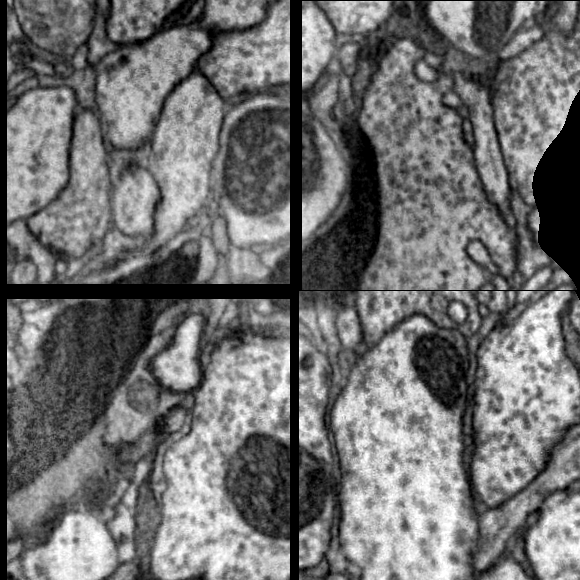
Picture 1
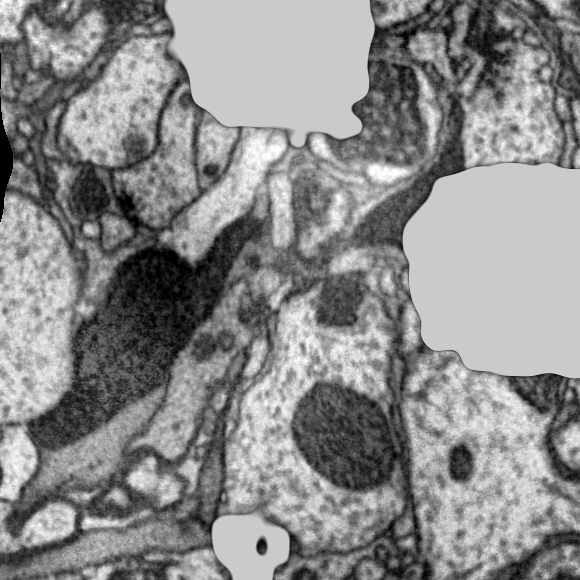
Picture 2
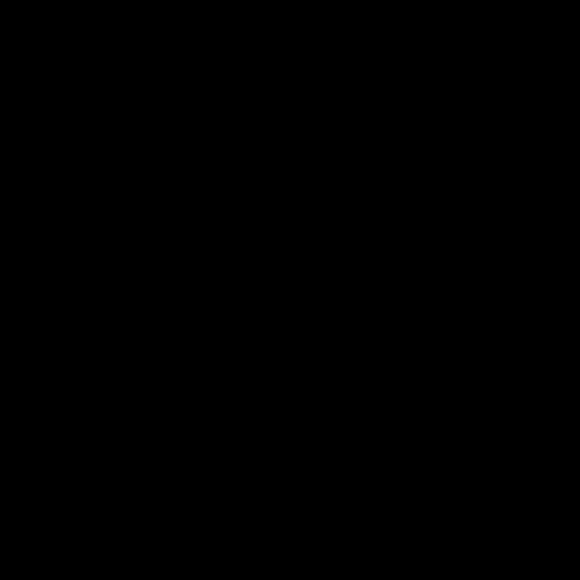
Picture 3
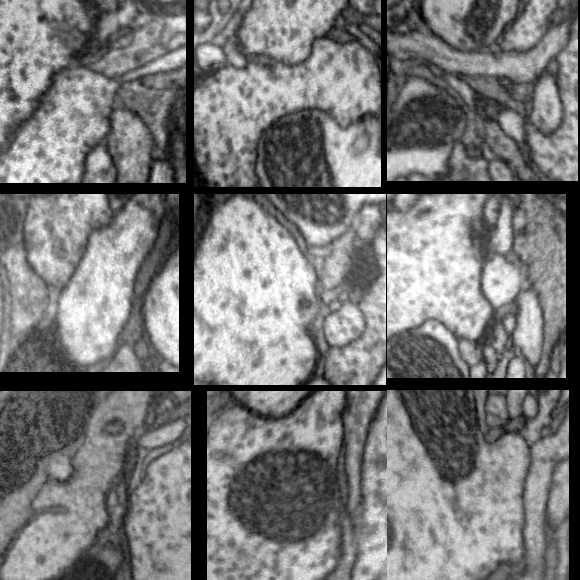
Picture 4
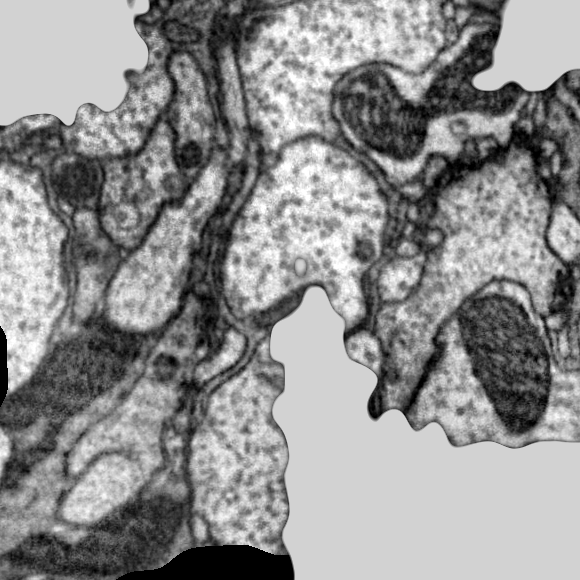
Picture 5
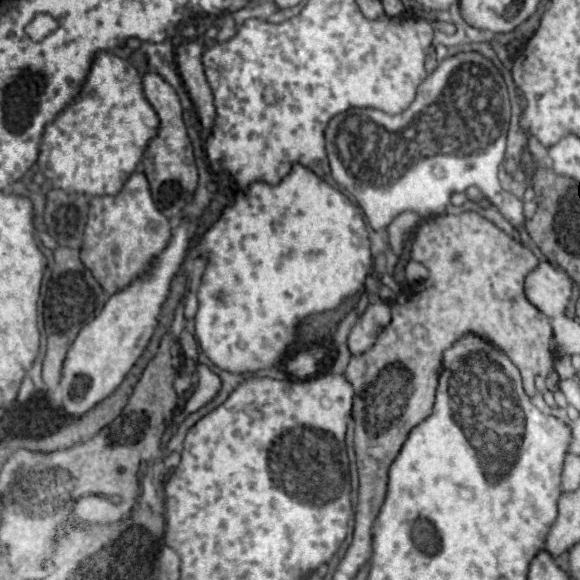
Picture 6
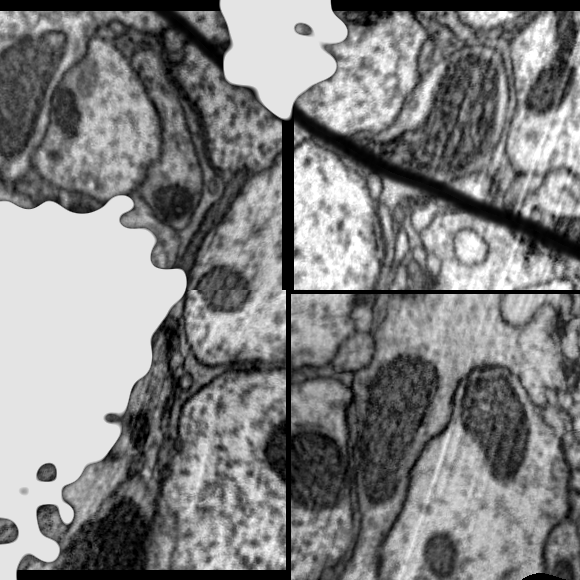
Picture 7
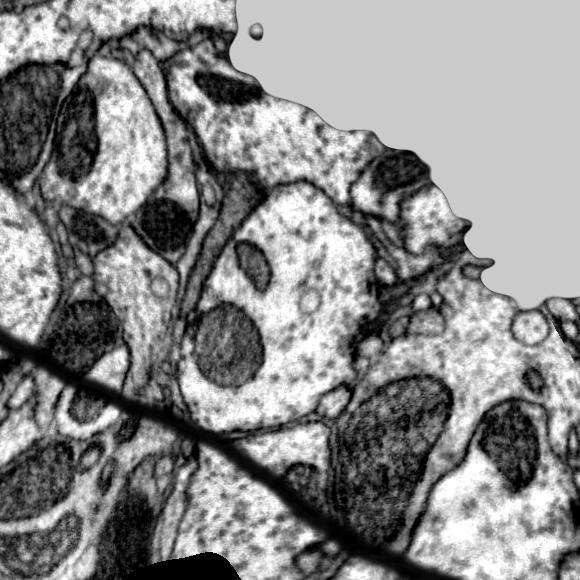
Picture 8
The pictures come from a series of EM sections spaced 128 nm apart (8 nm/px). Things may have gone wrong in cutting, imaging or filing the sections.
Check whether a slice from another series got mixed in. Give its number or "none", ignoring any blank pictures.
none

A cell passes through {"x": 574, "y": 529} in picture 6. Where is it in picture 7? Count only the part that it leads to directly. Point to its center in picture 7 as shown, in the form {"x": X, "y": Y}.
{"x": 579, "y": 502}

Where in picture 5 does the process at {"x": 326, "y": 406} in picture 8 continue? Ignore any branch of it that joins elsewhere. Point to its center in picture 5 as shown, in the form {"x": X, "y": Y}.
{"x": 401, "y": 277}

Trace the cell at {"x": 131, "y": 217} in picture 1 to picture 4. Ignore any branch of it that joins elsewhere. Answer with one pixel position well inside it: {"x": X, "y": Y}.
{"x": 130, "y": 144}

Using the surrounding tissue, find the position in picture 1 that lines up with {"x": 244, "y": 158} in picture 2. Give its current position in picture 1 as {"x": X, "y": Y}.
{"x": 160, "y": 202}

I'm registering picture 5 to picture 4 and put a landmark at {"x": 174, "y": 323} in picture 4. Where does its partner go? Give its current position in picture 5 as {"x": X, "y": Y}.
{"x": 244, "y": 269}

